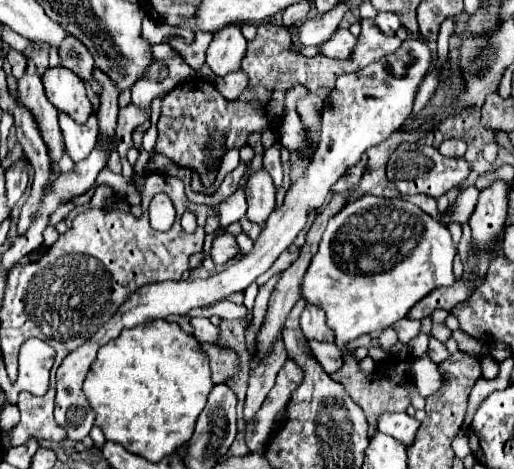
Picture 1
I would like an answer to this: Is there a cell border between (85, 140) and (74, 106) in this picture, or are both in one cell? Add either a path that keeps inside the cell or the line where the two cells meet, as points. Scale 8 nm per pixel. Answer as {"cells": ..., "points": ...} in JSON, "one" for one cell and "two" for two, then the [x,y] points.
{"cells":"two","points":[[58,110],[64,111],[64,113],[70,115],[72,119],[75,119],[76,123],[81,124],[85,123],[90,118],[90,115],[93,113]]}

